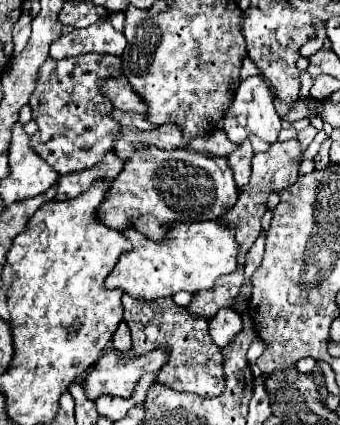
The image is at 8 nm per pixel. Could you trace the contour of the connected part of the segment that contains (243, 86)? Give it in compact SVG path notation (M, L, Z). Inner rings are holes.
M251 76L239 84L231 110L227 110L227 116L223 116L223 130L225 130L227 138L235 144L241 144L251 134L259 136L261 140L265 140L269 144L277 142L279 130L281 130L281 118L275 112L273 96L271 96L267 84L259 76Z

